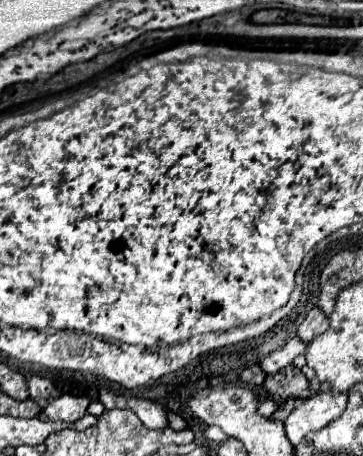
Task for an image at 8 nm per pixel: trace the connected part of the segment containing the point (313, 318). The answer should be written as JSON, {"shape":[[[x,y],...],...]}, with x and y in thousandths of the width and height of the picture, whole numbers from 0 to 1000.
{"shape":[[[860,673],[843,691],[843,700],[832,704],[832,713],[821,717],[821,739],[843,752],[854,752],[871,735],[893,730],[904,721],[904,695],[876,678],[876,673]]]}

